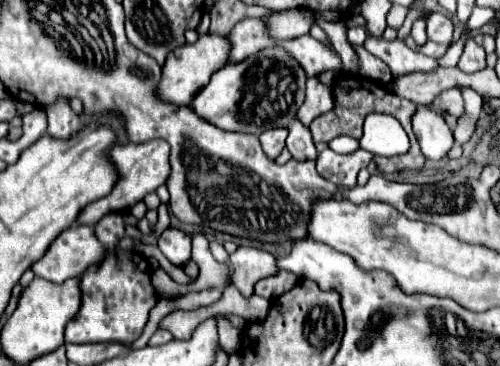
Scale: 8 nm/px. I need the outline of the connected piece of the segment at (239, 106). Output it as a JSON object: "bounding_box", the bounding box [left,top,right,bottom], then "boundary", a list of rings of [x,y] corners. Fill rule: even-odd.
{"bounding_box":[192,47,306,135],"boundary":[[[282,47],[262,49],[260,53],[240,61],[226,63],[218,69],[210,83],[192,99],[192,109],[206,121],[224,131],[240,131],[260,135],[266,129],[288,127],[304,103],[306,73],[300,65],[284,53]],[[260,61],[260,65],[258,65]]]}

